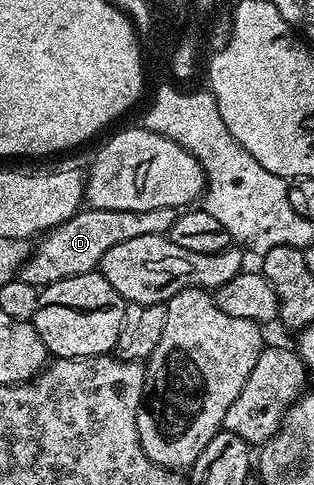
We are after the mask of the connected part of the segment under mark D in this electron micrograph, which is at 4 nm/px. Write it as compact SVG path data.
M176 208L145 209L80 209L69 221L53 227L34 244L32 253L21 268L21 278L40 289L65 277L77 277L98 268L100 261L111 254L113 245L133 241L133 237L167 235L175 223Z

